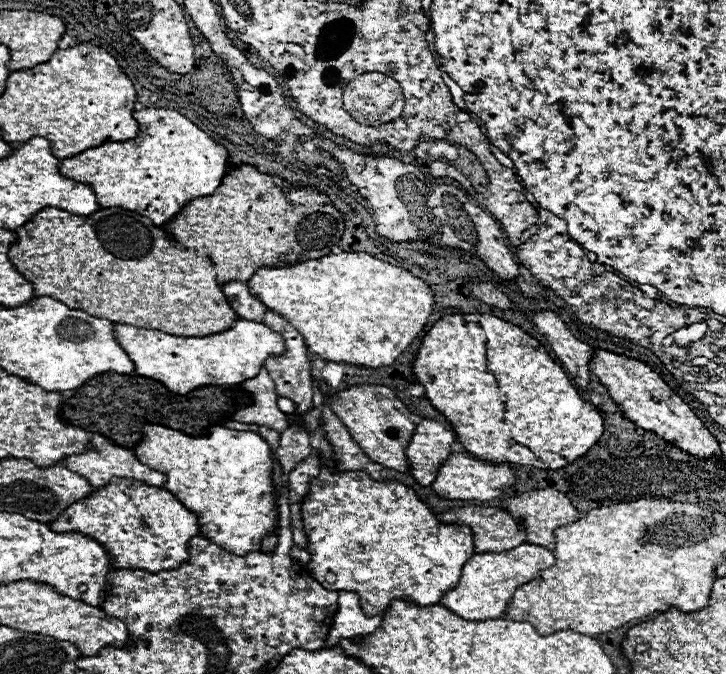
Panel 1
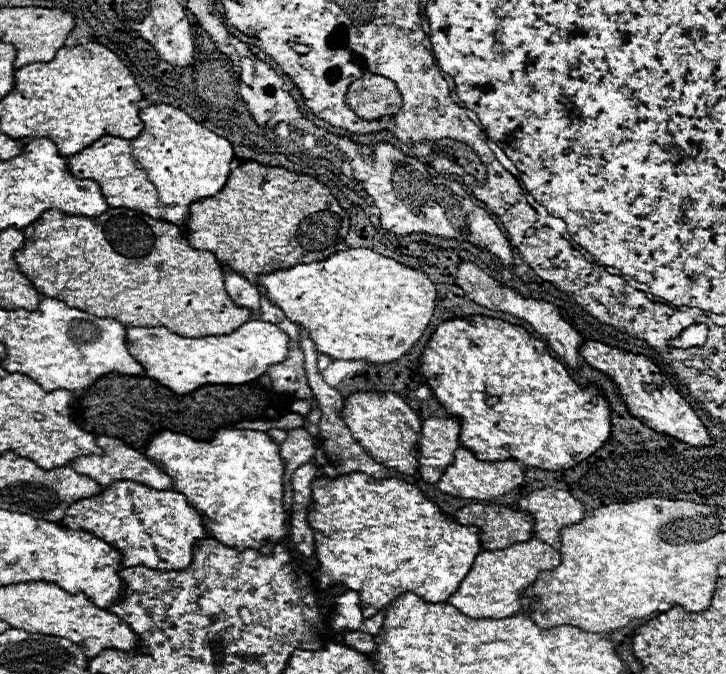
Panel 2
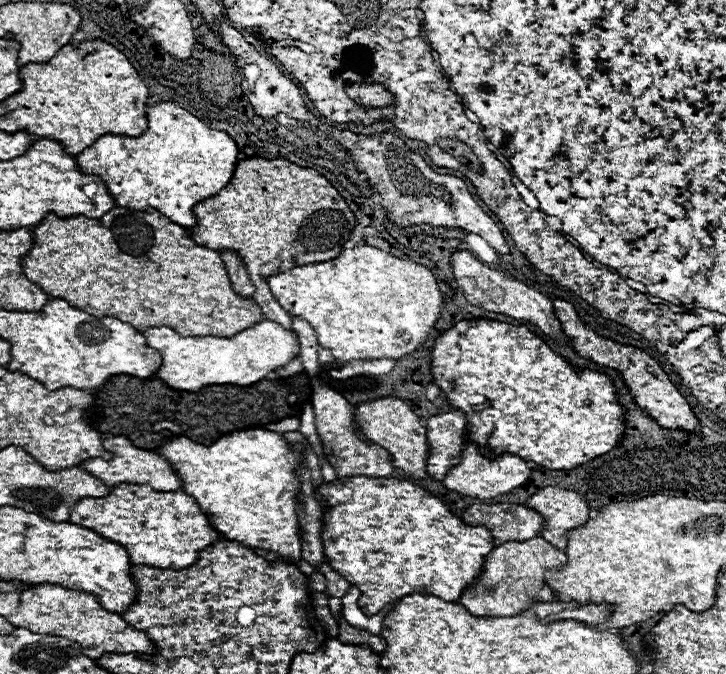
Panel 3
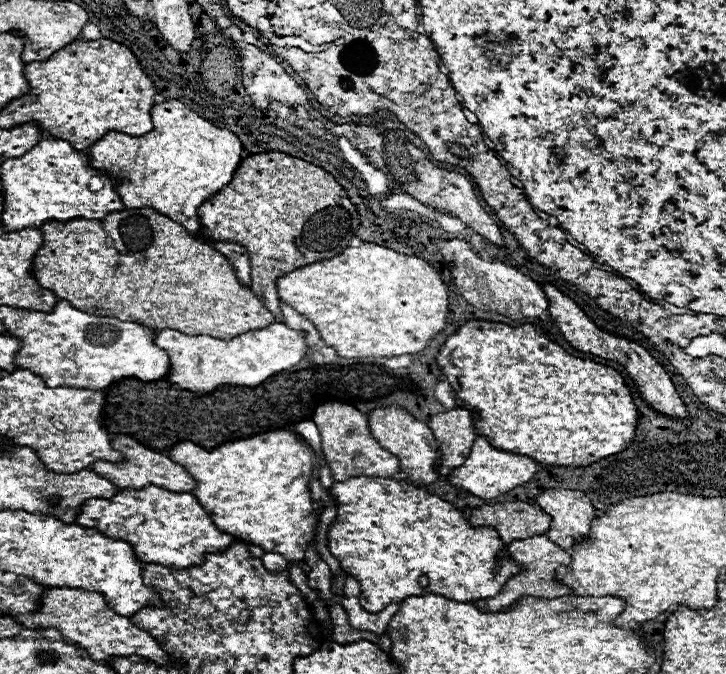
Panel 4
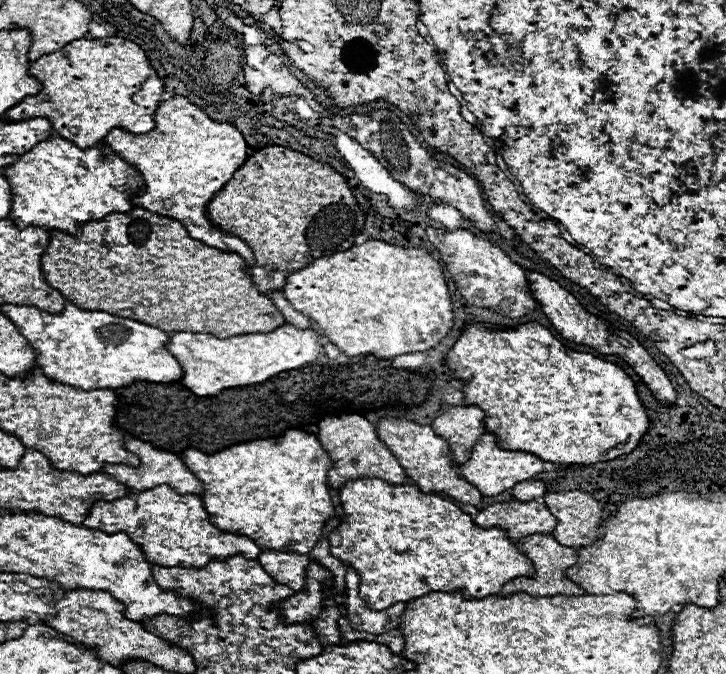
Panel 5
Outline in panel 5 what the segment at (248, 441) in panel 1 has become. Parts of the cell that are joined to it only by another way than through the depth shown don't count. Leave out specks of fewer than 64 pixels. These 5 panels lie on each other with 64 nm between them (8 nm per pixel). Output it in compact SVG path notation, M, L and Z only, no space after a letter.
M292 430L276 438L236 444L216 454L204 454L196 448L186 448L180 458L190 468L190 472L194 472L194 476L200 478L200 482L204 484L204 492L200 494L200 498L206 512L216 514L216 528L222 532L248 536L260 548L308 554L322 536L324 522L334 516L332 500L326 490L326 472L330 466L330 458L314 434Z

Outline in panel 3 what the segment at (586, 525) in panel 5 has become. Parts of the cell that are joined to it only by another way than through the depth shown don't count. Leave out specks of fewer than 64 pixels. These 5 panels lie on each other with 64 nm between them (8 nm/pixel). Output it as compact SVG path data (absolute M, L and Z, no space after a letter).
M554 486L538 490L526 500L524 506L544 518L540 536L558 550L566 548L566 532L576 526L584 526L590 518L586 502L576 492Z

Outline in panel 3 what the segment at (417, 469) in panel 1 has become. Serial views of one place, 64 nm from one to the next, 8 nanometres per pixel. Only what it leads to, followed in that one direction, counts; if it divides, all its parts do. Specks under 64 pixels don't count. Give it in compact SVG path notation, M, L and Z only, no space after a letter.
M458 410L438 414L426 420L428 438L428 462L426 472L432 480L442 480L446 472L458 462L466 434L466 416Z

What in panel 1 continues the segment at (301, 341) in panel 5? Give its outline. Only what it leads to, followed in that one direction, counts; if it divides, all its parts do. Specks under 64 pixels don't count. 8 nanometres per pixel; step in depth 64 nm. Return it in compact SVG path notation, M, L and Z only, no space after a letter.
M236 320L232 328L218 334L190 338L116 322L114 338L132 360L134 372L160 380L172 392L192 392L192 388L200 386L240 384L254 378L270 354L280 356L280 352L284 352L284 340L280 340L276 332L272 332L266 324L250 320Z

